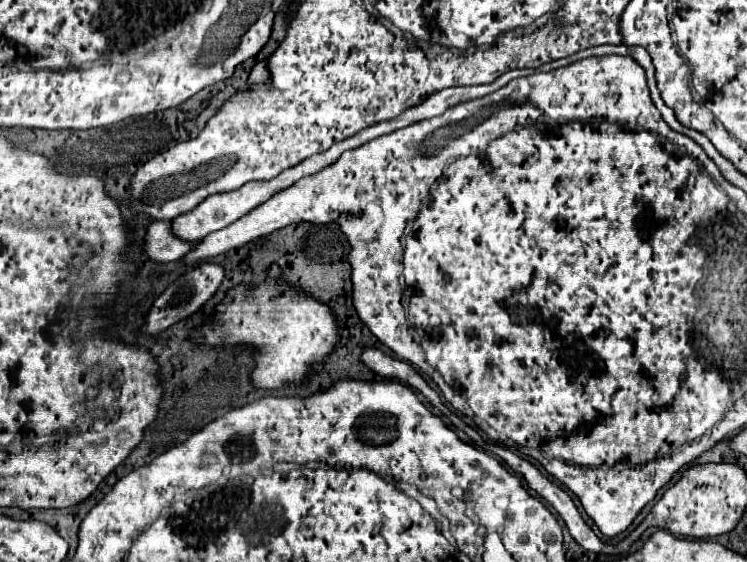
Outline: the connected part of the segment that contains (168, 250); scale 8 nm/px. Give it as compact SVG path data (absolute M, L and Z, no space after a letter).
M152 222L146 228L142 250L152 262L176 262L192 248L190 242L180 242L170 234L170 222Z

